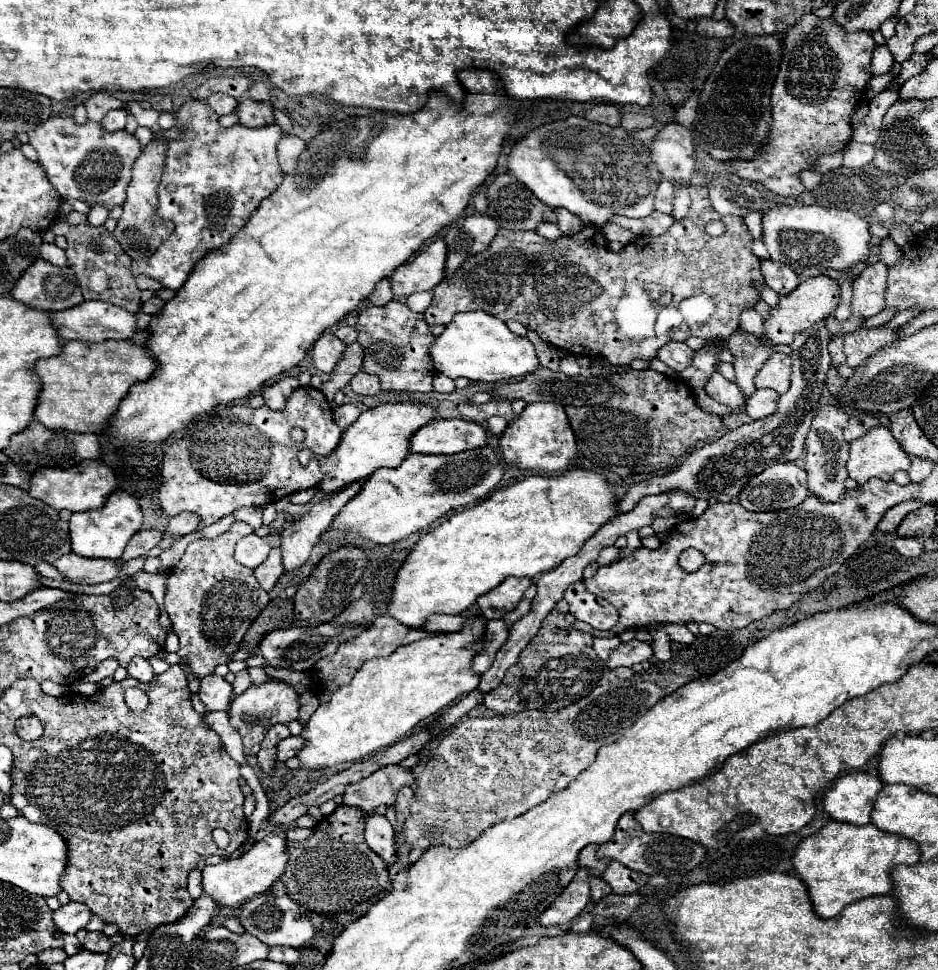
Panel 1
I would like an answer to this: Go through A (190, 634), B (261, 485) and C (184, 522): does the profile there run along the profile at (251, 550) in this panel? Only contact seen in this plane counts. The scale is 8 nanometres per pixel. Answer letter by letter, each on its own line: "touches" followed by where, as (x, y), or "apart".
A: touches (236, 559)
B: apart
C: apart

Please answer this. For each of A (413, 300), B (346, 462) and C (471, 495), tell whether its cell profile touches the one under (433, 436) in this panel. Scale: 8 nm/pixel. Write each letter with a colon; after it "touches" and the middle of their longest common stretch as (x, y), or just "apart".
A: apart
B: touches (414, 434)
C: touches (447, 454)

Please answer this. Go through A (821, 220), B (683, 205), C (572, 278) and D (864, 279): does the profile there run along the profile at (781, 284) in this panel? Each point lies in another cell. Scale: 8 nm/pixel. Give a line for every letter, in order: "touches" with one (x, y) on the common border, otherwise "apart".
A: touches (788, 266)
B: apart
C: touches (761, 271)
D: apart

